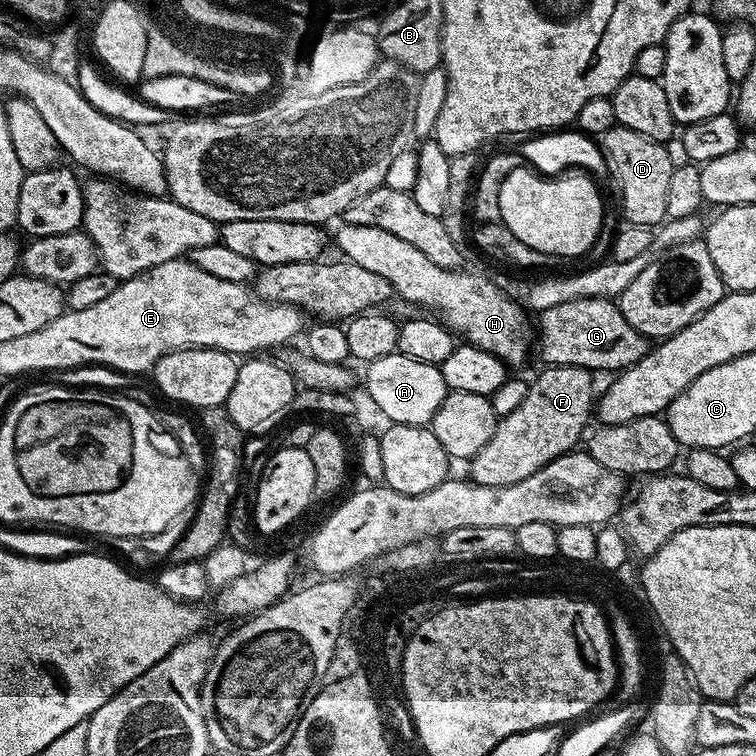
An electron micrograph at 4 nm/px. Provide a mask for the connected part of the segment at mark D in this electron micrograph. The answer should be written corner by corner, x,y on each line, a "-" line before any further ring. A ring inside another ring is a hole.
617,124
599,137
598,145
608,168
607,175
620,191
625,221
629,225
659,226
666,219
666,193
670,190
670,174
674,159
665,145
654,138
646,138
635,130

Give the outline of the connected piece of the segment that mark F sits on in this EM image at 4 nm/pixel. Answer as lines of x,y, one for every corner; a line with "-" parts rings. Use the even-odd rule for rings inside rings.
548,366
543,369
545,372
535,381
529,383
528,393
525,400
510,414
499,417
496,422
494,434
490,434
490,442
478,450
478,454
472,457
470,467
472,467
471,479
482,486
510,486
514,482
522,482
522,478
530,478
542,466
546,466
554,458
565,456
573,451
576,444
585,439
589,431
588,419
594,416
594,392
592,396
592,376
593,373
586,368
578,366

